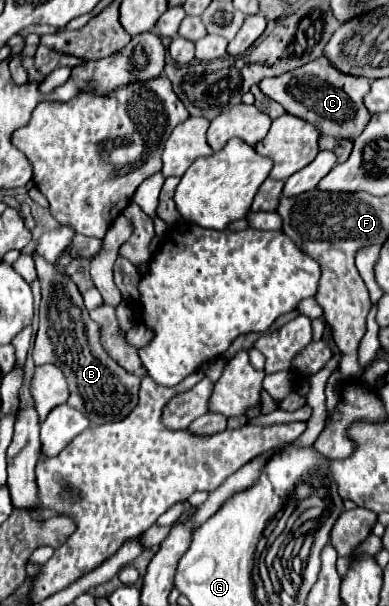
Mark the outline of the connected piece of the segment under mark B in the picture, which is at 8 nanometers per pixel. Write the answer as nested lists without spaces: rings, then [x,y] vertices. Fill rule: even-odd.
[[[32,254],[32,258],[42,286],[40,326],[34,344],[36,366],[50,362],[64,372],[72,394],[72,400],[68,400],[68,404],[84,412],[92,424],[124,420],[138,404],[140,378],[128,374],[110,356],[106,356],[100,344],[100,328],[88,316],[88,310],[82,302],[76,284],[68,280],[66,274],[56,264],[46,262],[40,254]]]

